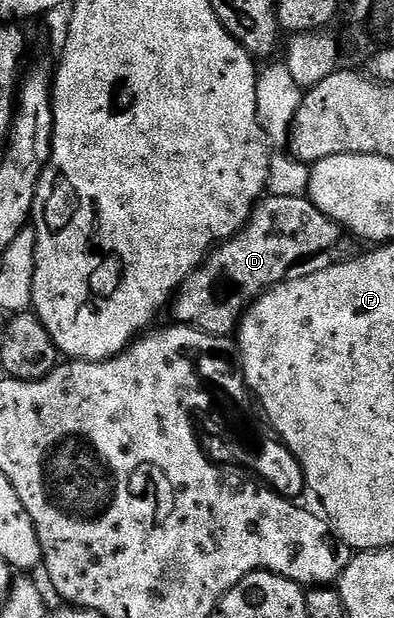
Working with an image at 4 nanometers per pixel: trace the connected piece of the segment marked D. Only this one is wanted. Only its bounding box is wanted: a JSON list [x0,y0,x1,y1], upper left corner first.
[173,196,339,338]

